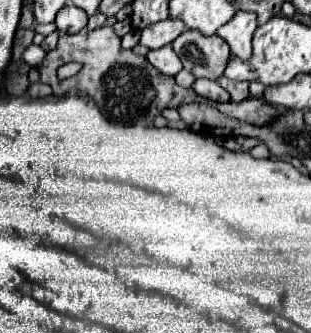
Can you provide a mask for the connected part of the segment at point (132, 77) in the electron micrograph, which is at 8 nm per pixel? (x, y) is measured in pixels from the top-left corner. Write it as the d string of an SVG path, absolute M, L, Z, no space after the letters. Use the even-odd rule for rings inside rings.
M101 26L91 32L77 32L77 34L63 34L59 36L57 48L47 52L39 66L41 82L53 88L55 96L63 96L71 86L87 92L95 104L99 106L101 114L107 116L111 122L119 124L137 124L137 126L153 126L153 120L165 108L179 108L185 102L197 102L197 94L191 88L179 88L175 78L163 76L153 68L145 56L133 54L133 50L125 50L121 46L121 38L113 32L111 26ZM67 62L79 62L83 68L69 80L57 80L57 68Z

